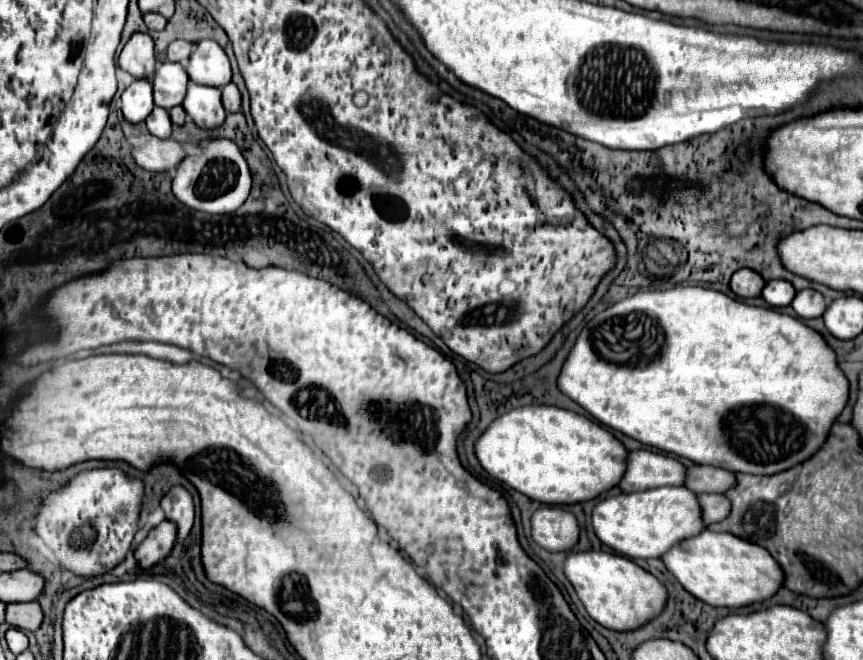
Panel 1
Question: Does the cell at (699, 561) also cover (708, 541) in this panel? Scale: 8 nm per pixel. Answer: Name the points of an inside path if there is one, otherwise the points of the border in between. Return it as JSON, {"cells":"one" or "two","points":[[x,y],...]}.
{"cells":"one","points":[[699,559]]}

